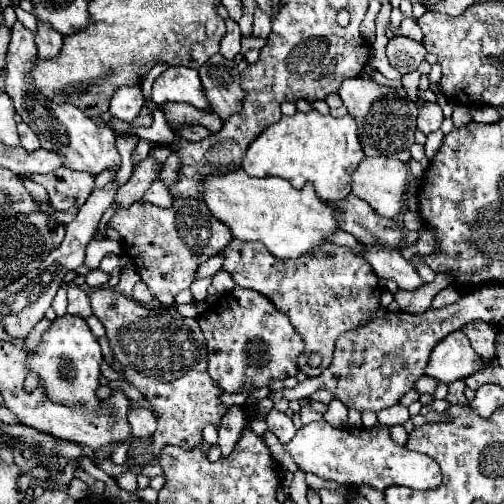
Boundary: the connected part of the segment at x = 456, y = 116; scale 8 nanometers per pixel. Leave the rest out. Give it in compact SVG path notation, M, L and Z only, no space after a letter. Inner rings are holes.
M456 104L454 114L452 114L452 122L454 122L454 126L466 126L468 122L472 122L470 110L466 106L462 106L462 104Z

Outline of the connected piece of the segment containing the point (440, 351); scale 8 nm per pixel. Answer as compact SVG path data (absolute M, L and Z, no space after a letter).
M456 330L446 340L440 340L430 354L426 374L450 384L458 378L468 378L484 368L484 360L474 352L464 330Z

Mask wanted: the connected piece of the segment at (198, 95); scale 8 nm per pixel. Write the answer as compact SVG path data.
M168 66L152 86L152 102L162 106L166 102L188 102L196 108L208 110L210 104L202 98L202 84L198 72L186 66Z

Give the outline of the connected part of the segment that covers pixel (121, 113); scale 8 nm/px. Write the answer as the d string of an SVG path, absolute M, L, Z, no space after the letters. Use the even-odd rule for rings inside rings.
M118 88L110 102L110 114L124 120L124 122L134 122L144 106L144 98L138 88Z

